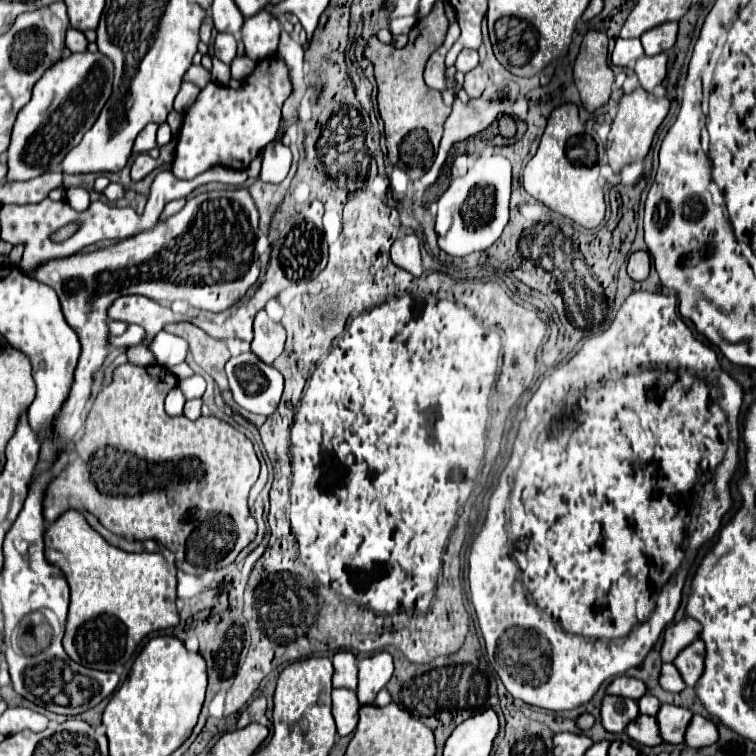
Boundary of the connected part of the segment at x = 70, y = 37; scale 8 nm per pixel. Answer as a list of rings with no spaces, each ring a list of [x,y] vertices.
[[[69,27],[67,29],[67,41],[65,41],[65,45],[75,53],[75,51],[85,51],[87,49],[87,39],[85,39],[85,35],[79,31],[79,29],[73,29],[73,27]]]

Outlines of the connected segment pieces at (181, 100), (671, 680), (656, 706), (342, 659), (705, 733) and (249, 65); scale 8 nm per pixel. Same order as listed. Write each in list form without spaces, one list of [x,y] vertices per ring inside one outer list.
[[[183,83],[181,89],[179,89],[179,93],[177,93],[177,97],[175,97],[175,111],[177,111],[177,113],[187,111],[185,107],[191,105],[193,99],[197,99],[199,91],[201,91],[201,89],[195,87],[195,85],[191,85],[191,83]]]
[[[663,663],[659,683],[663,689],[667,689],[671,693],[681,693],[685,689],[685,681],[673,663]]]
[[[643,695],[643,699],[639,699],[639,711],[643,715],[657,715],[659,709],[661,709],[661,701],[653,695]]]
[[[339,651],[333,657],[333,687],[345,687],[355,691],[357,689],[357,661],[353,653],[349,651]]]
[[[695,715],[691,721],[691,727],[687,727],[687,735],[685,735],[685,743],[689,747],[707,747],[717,743],[719,739],[719,731],[717,725],[711,719],[705,719],[701,715]]]
[[[237,55],[233,61],[231,61],[231,77],[241,81],[243,77],[247,77],[253,69],[255,69],[255,63],[247,57],[247,55]]]

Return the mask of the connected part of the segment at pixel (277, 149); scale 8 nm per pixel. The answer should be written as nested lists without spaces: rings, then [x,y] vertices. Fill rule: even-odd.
[[[281,135],[269,143],[265,149],[263,149],[263,167],[261,167],[261,175],[259,179],[265,181],[265,183],[281,183],[287,173],[289,173],[289,167],[291,167],[291,149],[281,145],[279,143]]]

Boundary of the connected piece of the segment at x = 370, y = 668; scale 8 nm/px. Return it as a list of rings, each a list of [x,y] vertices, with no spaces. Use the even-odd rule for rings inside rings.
[[[385,651],[375,653],[359,661],[359,689],[357,697],[361,705],[371,705],[375,695],[389,683],[393,675],[393,657]]]

